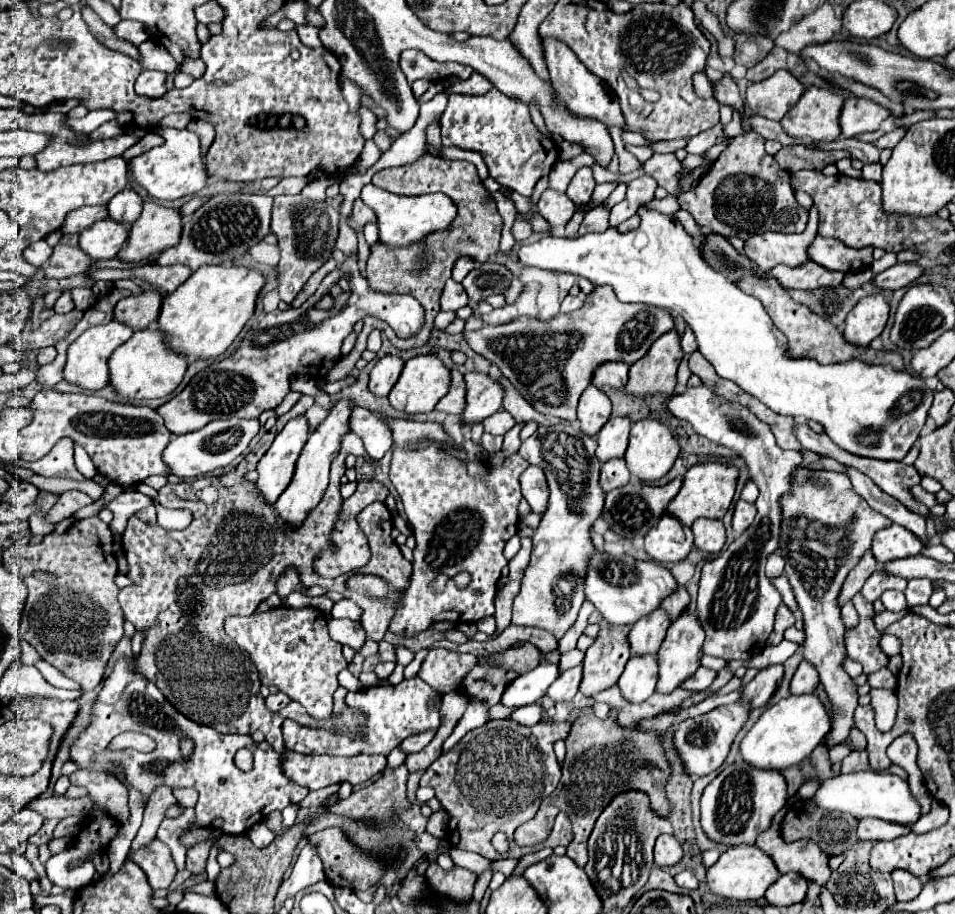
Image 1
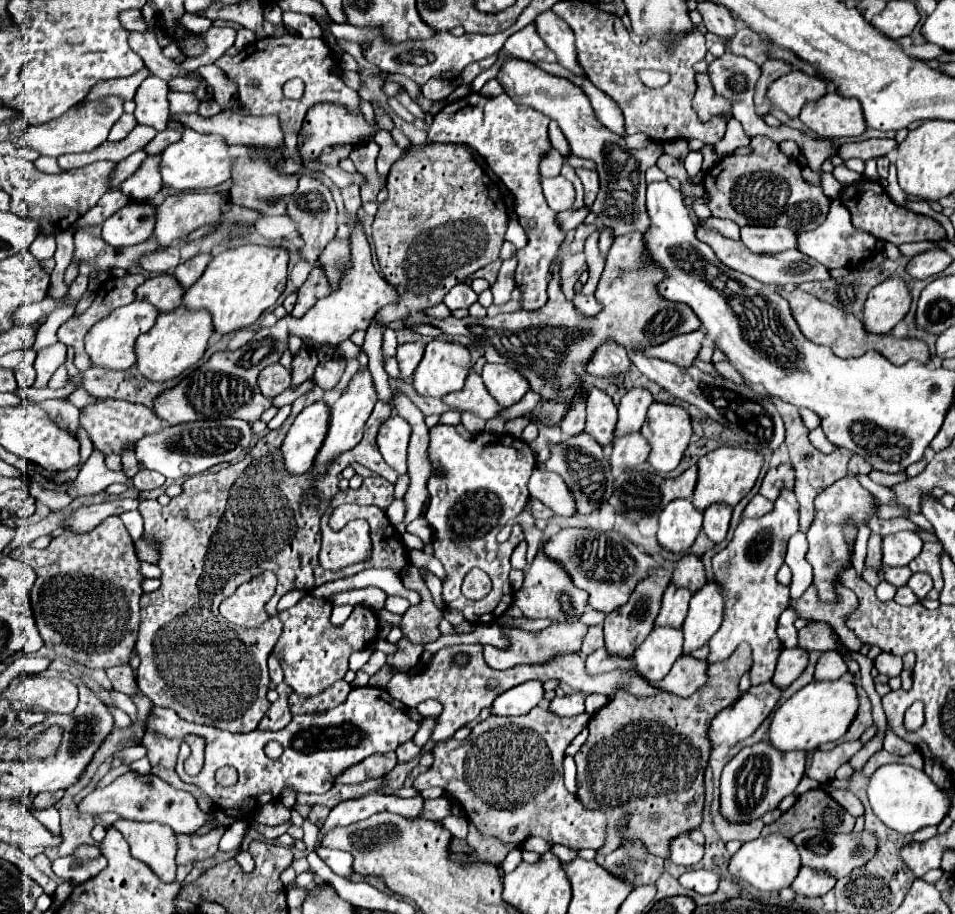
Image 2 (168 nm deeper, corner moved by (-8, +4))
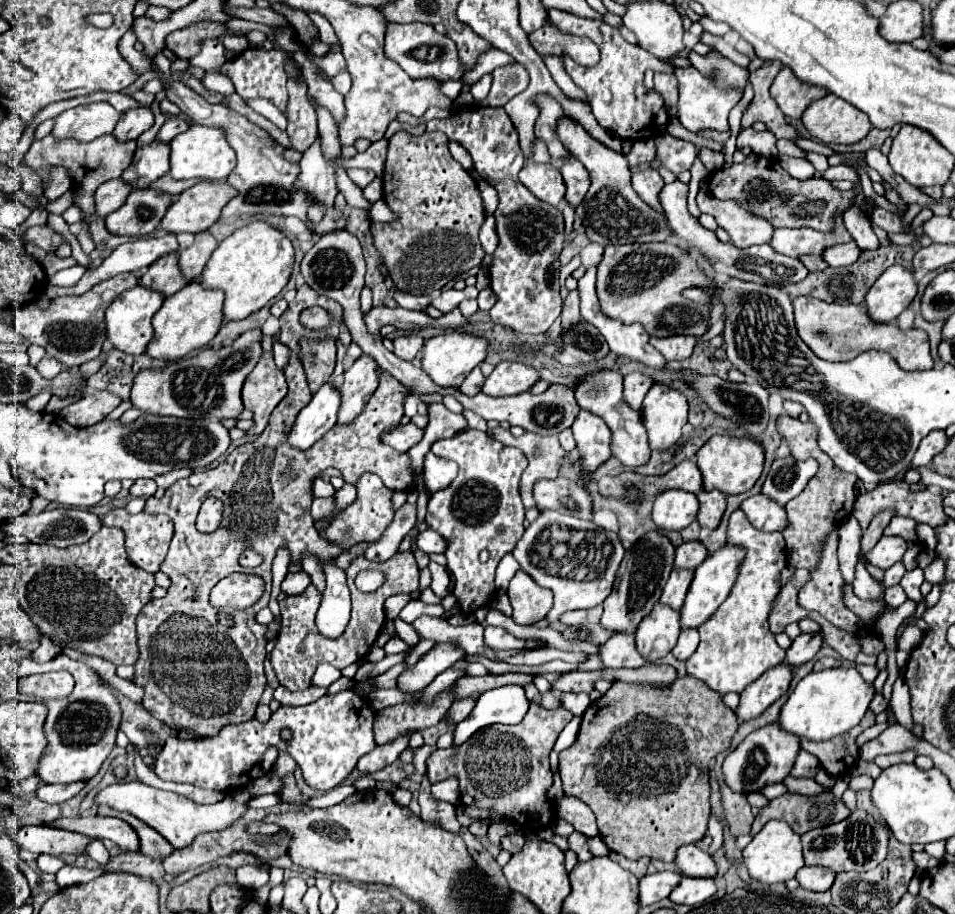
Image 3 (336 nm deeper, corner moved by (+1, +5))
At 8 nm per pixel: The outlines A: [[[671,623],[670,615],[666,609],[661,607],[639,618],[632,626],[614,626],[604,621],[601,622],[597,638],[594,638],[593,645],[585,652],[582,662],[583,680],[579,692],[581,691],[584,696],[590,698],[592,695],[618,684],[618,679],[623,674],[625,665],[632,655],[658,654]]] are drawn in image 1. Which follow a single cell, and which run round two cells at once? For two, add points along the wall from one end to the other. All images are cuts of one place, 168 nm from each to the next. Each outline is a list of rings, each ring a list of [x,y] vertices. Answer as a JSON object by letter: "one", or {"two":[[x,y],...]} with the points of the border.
{"A":{"two":[[631,626],[627,633],[627,639],[629,650],[632,654]]}}

